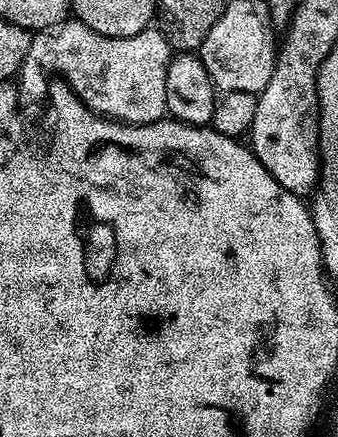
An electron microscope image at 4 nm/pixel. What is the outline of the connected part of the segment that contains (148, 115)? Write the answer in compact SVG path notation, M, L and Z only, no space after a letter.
M70 17L63 23L36 32L31 41L29 59L39 66L54 71L54 76L60 77L65 84L87 105L95 114L107 119L115 119L119 123L154 123L166 118L167 112L167 69L171 58L169 42L150 25L144 31L135 33L135 37L103 37L95 33L83 21Z

